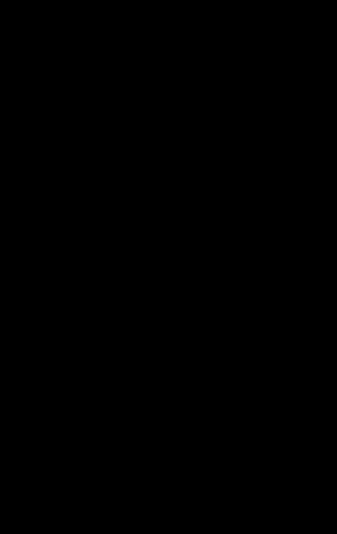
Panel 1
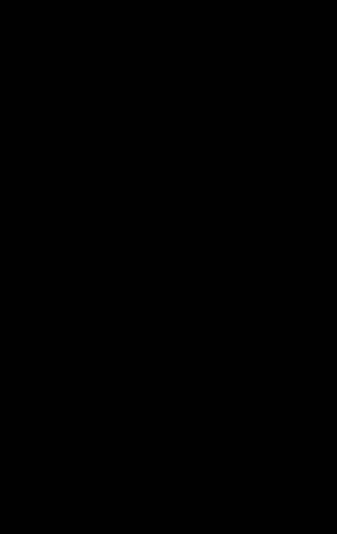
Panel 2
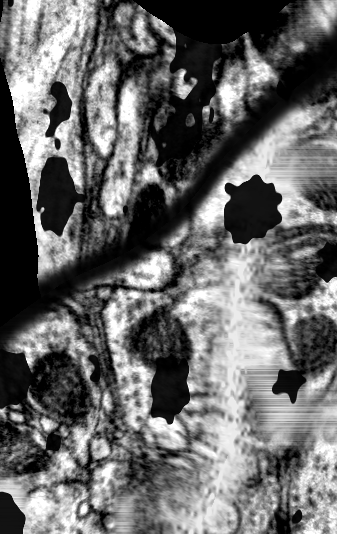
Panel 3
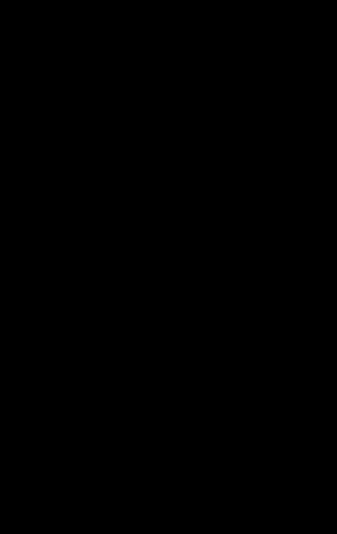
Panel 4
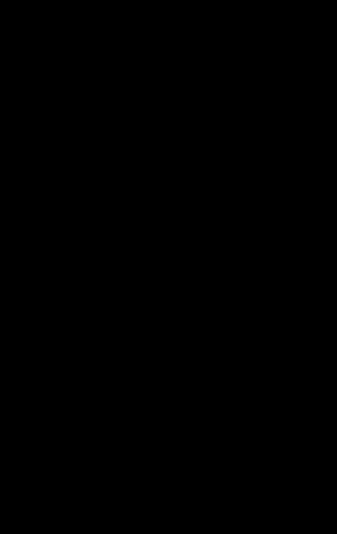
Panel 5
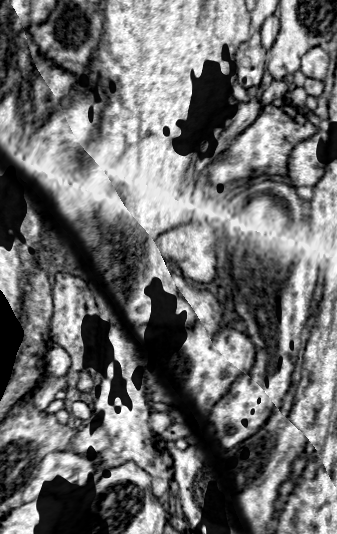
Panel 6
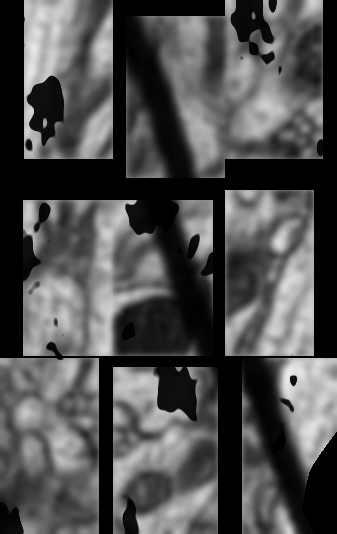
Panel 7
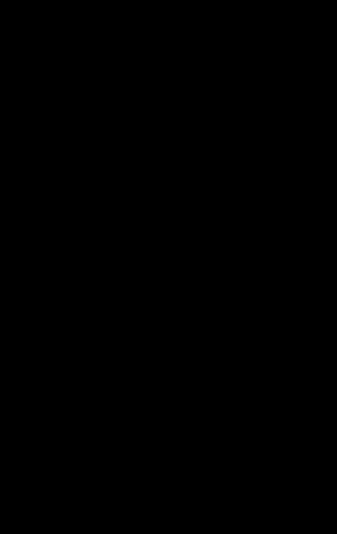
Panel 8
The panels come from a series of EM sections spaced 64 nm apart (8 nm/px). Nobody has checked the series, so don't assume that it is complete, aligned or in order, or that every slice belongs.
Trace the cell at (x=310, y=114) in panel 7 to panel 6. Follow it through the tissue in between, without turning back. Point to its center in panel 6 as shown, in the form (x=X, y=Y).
(x=315, y=64)

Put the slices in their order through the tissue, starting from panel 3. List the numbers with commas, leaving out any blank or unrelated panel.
3, 7, 6

